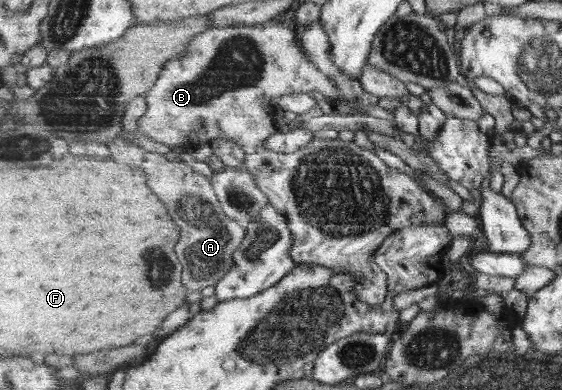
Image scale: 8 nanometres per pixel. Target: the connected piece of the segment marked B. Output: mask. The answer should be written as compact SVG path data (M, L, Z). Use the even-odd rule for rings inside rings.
M268 21L254 25L238 25L228 26L228 28L210 28L196 35L184 49L184 53L180 57L169 60L165 64L165 68L160 73L159 80L150 89L150 92L145 96L147 102L147 113L140 118L139 132L152 138L154 141L162 144L163 149L168 145L172 146L188 146L188 148L200 148L200 144L212 144L214 140L222 138L222 140L234 140L236 144L240 144L247 154L254 154L262 151L266 144L266 140L277 130L276 125L276 108L277 102L281 96L290 95L293 93L302 94L320 91L329 97L329 100L343 100L343 92L338 87L337 82L332 81L326 74L323 74L319 69L316 69L310 62L310 58L306 56L298 38L299 30L290 30L287 25L279 22Z

